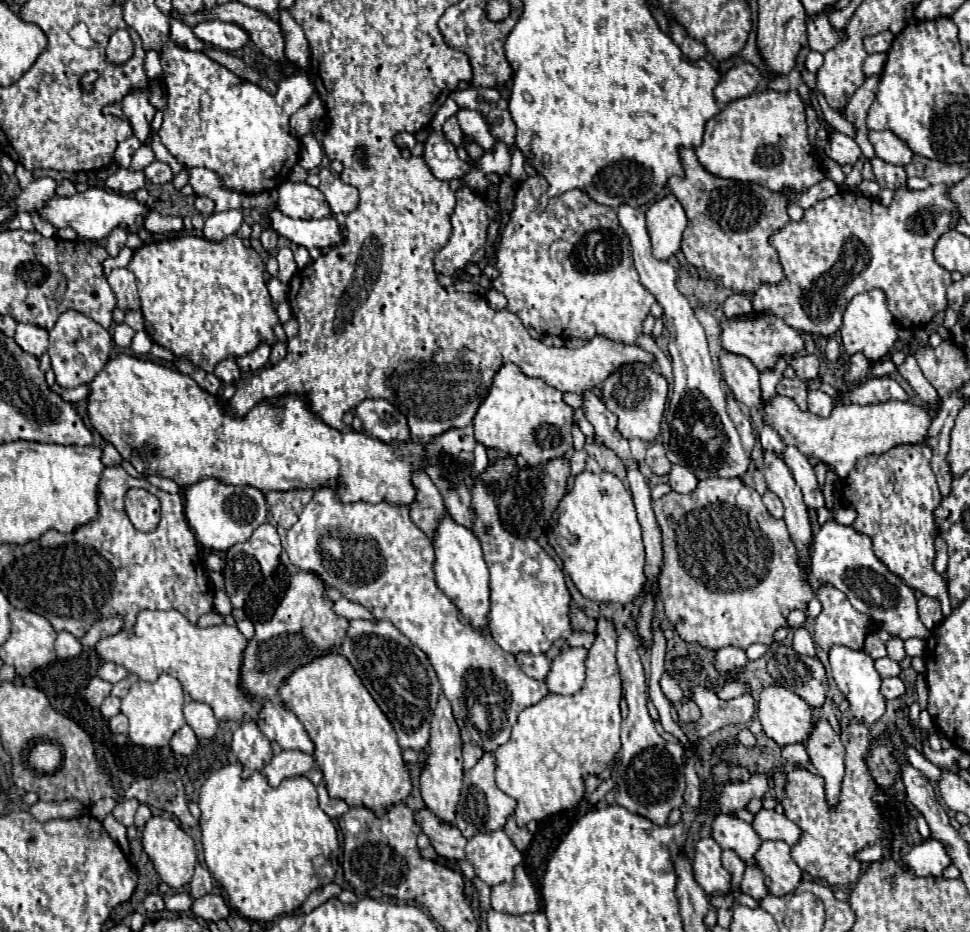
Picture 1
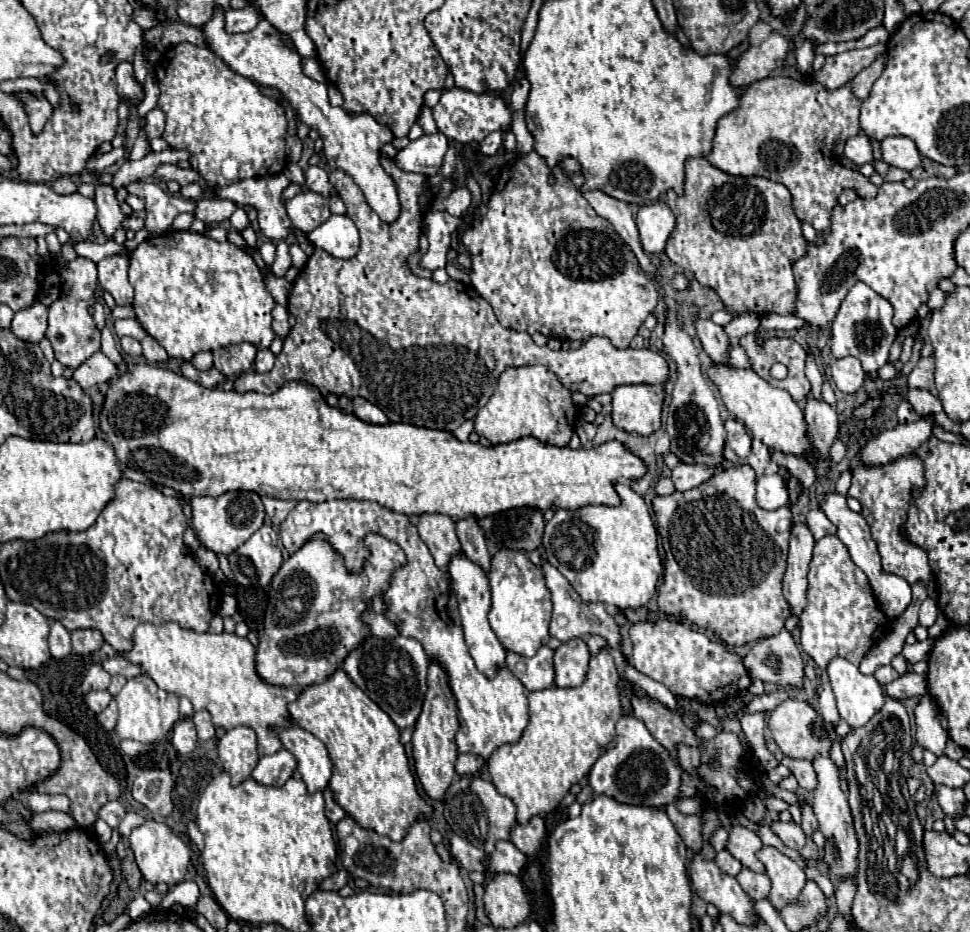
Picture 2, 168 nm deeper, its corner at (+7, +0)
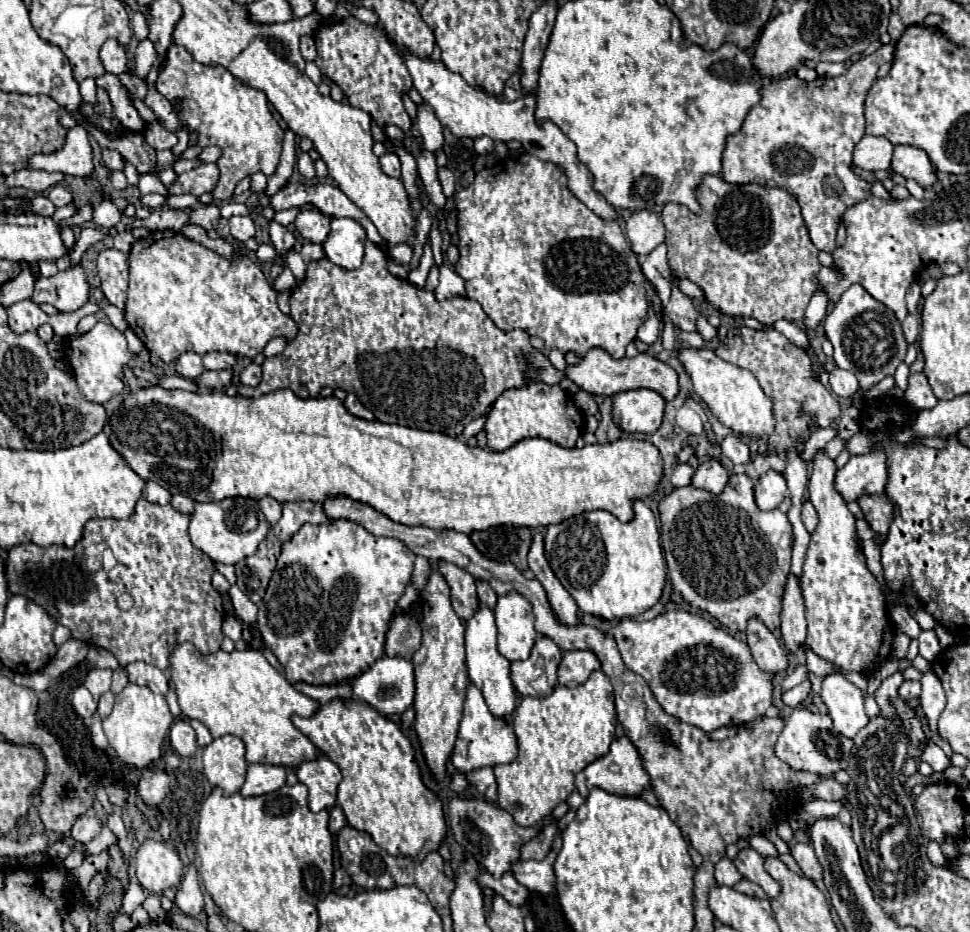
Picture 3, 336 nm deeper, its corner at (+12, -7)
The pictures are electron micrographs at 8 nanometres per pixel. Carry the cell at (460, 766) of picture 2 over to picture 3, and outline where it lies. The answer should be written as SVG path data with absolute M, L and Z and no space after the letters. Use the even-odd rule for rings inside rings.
M484 767L484 769L478 769L478 771L472 771L468 773L468 779L472 783L472 787L482 793L482 797L490 803L496 803L496 797L498 797L498 791L496 791L496 777L494 777L494 771L490 767Z

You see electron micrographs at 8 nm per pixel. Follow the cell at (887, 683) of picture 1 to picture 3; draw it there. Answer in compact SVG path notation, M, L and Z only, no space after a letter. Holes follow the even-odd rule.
M904 681L902 687L900 687L900 695L906 701L910 701L914 697L920 697L920 681Z

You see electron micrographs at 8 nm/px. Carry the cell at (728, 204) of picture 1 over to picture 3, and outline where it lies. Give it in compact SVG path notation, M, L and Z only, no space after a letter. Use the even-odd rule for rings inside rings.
M716 175L704 177L698 189L698 201L702 205L702 215L694 214L684 205L675 203L667 203L662 209L668 261L674 273L680 279L690 279L702 287L706 301L724 315L754 317L768 325L776 319L790 319L800 323L812 293L818 289L816 277L822 265L818 261L820 251L810 241L798 201L782 189L768 189L754 183L730 185Z

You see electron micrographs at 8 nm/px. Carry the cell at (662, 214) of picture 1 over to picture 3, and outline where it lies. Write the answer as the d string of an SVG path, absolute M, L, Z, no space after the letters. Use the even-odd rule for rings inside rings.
M646 209L632 213L626 221L626 235L636 255L648 255L656 245L664 241L664 225L660 215Z

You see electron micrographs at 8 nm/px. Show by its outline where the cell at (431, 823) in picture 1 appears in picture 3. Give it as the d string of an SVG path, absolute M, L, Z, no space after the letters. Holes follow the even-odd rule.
M480 871L478 883L480 883L482 887L494 889L498 895L502 895L508 903L512 903L512 905L516 905L516 907L524 907L526 901L528 901L528 897L530 897L530 891L528 891L524 885L520 885L520 883L514 879L512 873L504 873L500 879L494 879L490 873Z

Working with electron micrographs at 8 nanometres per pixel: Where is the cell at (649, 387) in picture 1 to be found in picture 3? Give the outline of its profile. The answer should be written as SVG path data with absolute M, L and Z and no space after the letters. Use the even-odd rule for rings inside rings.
M632 389L614 395L614 421L626 433L654 433L664 417L664 397L652 389Z

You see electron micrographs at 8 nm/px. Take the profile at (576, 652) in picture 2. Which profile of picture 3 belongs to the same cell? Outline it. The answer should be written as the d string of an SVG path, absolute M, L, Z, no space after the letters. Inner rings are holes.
M566 651L558 667L558 685L582 685L592 671L600 669L600 661L592 651Z

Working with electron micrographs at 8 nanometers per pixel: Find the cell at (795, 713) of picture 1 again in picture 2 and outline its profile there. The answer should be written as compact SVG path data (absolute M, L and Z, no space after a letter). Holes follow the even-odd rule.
M787 698L785 702L781 702L781 704L769 714L767 726L769 726L769 730L771 730L773 740L777 742L779 750L781 750L785 756L791 756L791 758L813 760L815 754L829 756L831 742L833 742L833 738L837 736L837 734L831 730L831 726L829 726L829 732L827 732L823 718L815 712L813 706L809 706L809 704L803 702L803 700L795 700L795 698Z

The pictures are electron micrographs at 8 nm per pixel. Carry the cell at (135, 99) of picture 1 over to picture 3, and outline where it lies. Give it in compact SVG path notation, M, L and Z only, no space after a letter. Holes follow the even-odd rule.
M108 39L100 49L100 61L108 73L124 73L126 71L126 49L116 39Z

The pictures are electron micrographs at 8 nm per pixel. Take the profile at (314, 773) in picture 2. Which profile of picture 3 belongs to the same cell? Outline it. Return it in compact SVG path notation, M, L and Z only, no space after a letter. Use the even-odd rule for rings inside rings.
M322 755L310 763L302 763L294 767L294 773L310 791L308 805L312 811L330 811L336 805L336 789L342 781L342 773L328 757Z

